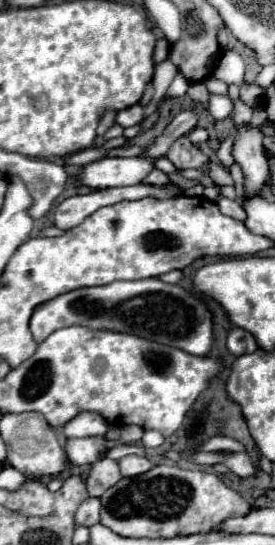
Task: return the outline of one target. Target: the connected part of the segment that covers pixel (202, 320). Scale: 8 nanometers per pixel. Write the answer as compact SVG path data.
M159 278L133 282L111 282L107 286L77 288L39 304L29 320L33 340L39 344L51 332L65 326L89 326L95 330L115 330L137 334L141 338L181 348L193 356L205 356L213 344L211 312L205 302L175 284L165 284Z

